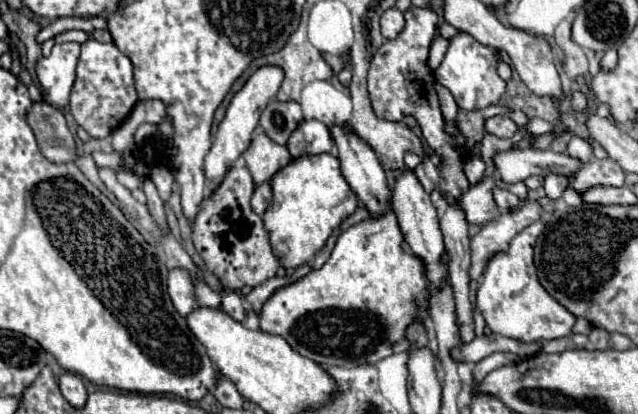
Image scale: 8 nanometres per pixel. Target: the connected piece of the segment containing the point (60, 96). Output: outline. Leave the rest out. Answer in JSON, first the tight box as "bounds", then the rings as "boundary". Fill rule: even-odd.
{"bounds":[37,44,79,108],"boundary":[[[55,44],[49,58],[37,62],[37,78],[45,102],[55,108],[69,106],[69,92],[75,82],[75,66],[79,60],[79,44]]]}

